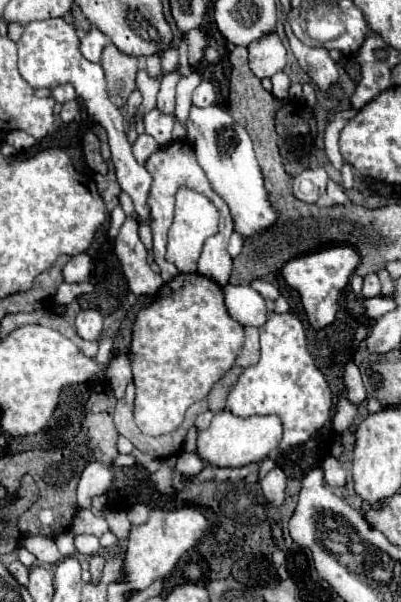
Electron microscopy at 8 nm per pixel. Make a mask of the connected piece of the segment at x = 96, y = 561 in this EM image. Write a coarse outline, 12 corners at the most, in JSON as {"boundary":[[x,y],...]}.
{"boundary":[[95,554],[89,560],[91,584],[103,574],[105,558]]}

